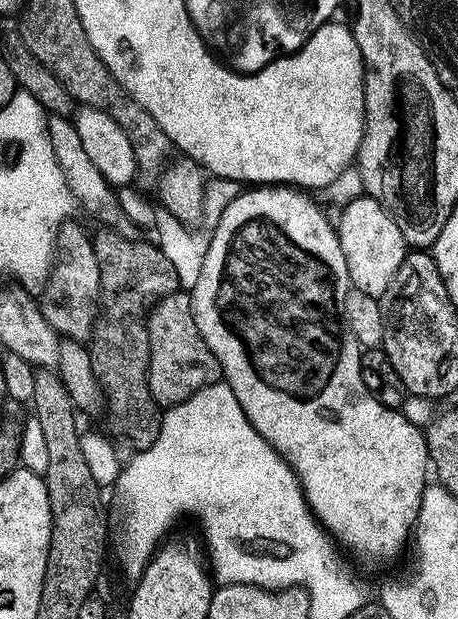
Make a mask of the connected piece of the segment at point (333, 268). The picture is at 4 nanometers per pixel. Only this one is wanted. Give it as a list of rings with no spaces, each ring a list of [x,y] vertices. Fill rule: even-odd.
[[[261,185],[246,188],[222,211],[221,216],[215,221],[217,230],[214,231],[213,237],[211,233],[208,238],[199,279],[191,285],[193,315],[202,339],[206,341],[221,365],[225,384],[231,387],[235,399],[239,399],[239,407],[243,407],[255,431],[259,431],[259,435],[263,435],[266,443],[293,469],[305,501],[313,510],[313,515],[321,524],[321,528],[342,550],[354,549],[359,556],[370,557],[373,561],[393,561],[404,549],[406,552],[413,527],[417,523],[421,496],[427,484],[425,469],[427,473],[429,449],[425,445],[425,433],[412,421],[408,421],[404,412],[388,409],[386,405],[379,403],[377,396],[363,383],[361,374],[363,350],[357,344],[355,335],[351,335],[351,327],[347,323],[347,295],[351,288],[347,275],[347,259],[343,259],[334,222],[328,221],[324,211],[309,197],[312,196],[308,192],[297,187]]]

